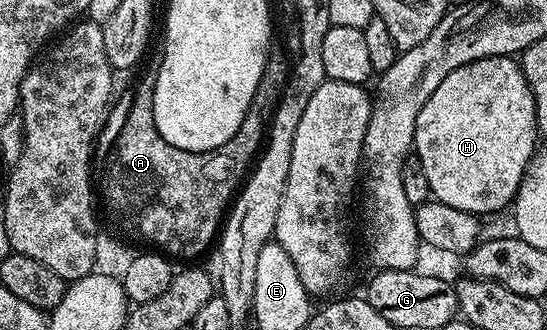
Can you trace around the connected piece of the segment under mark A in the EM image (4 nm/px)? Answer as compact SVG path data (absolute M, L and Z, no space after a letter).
M149 47L146 53L146 59L143 61L142 68L148 73L141 78L137 84L134 84L136 91L136 108L132 108L132 116L128 116L128 124L124 124L124 132L120 135L120 140L116 140L116 144L112 144L112 152L108 152L108 156L104 156L104 160L100 160L100 181L94 185L94 188L104 188L104 204L98 209L99 215L108 223L107 231L112 236L119 238L125 242L131 242L135 245L139 241L145 242L145 249L151 250L155 242L163 245L163 255L174 258L181 256L184 262L188 262L191 256L196 256L199 252L204 252L208 248L208 243L217 239L218 233L222 228L222 221L225 219L226 213L238 191L243 185L246 177L249 175L250 169L253 167L254 161L257 159L258 153L261 151L262 145L266 140L266 120L256 120L256 116L246 114L246 118L242 118L242 126L238 126L236 136L230 138L230 142L226 142L220 148L215 148L209 152L187 152L186 150L178 150L174 146L170 146L170 142L166 142L166 138L162 138L162 134L158 134L158 130L154 126L154 114L152 113L152 95L154 94L154 86L156 85L156 71L162 66L163 51L159 47Z

